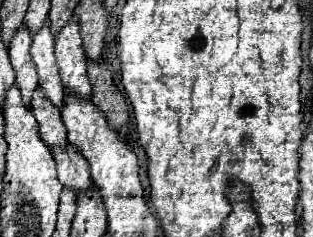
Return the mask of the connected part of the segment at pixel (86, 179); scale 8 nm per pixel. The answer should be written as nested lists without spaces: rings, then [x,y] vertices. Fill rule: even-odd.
[[[67,143],[67,147],[51,147],[51,153],[57,161],[59,181],[63,187],[73,187],[81,193],[91,185],[89,163],[73,145]]]

